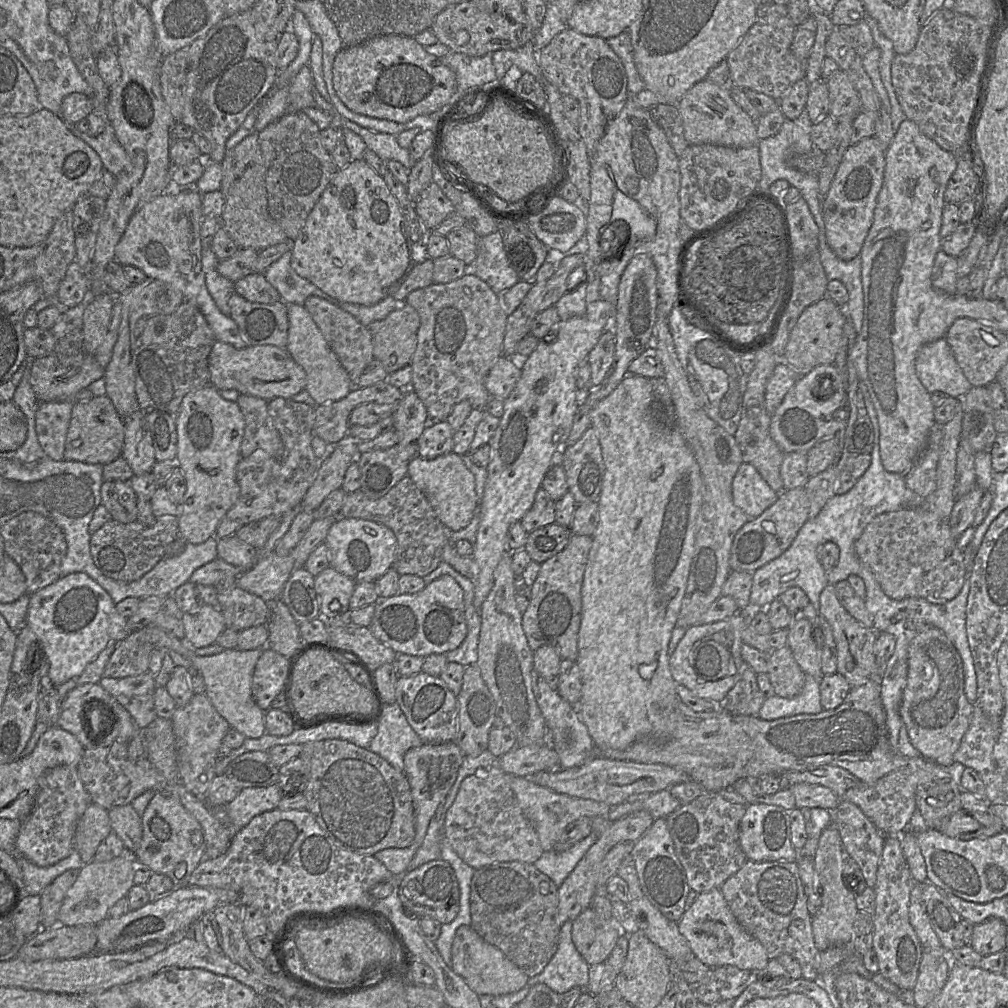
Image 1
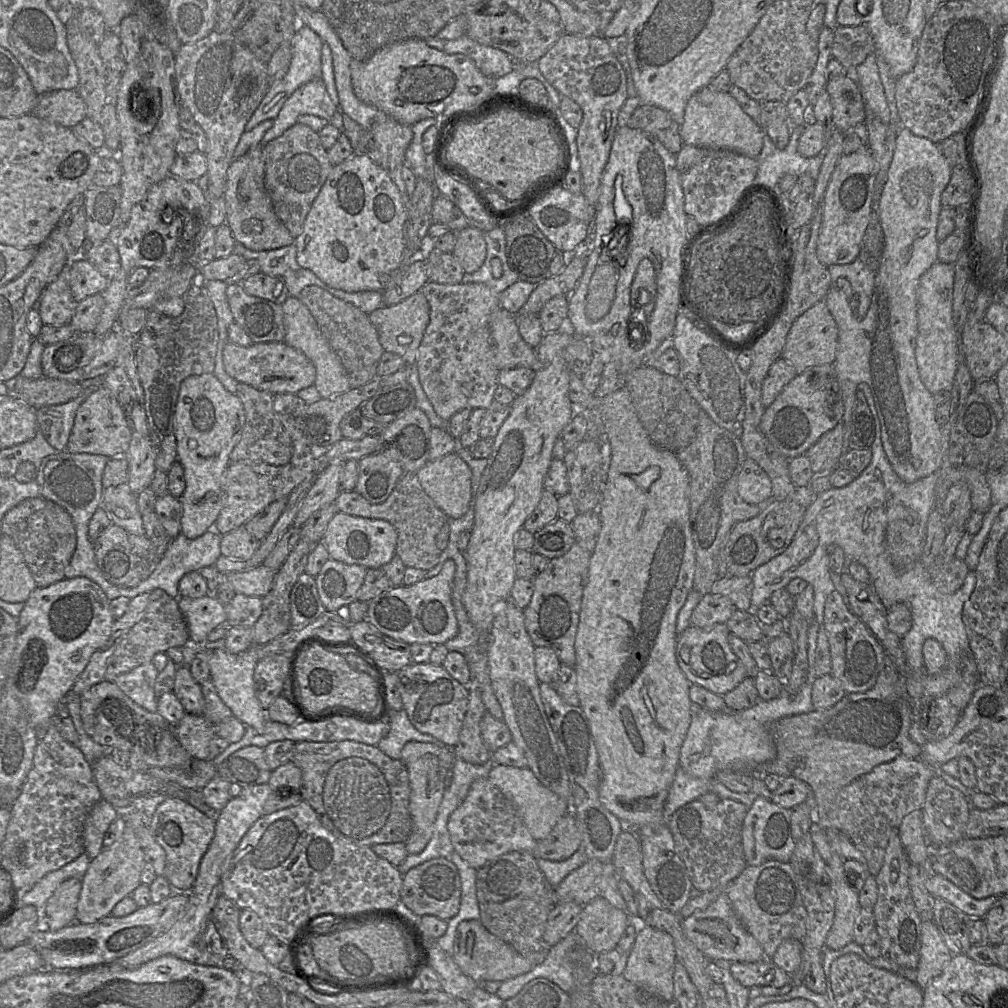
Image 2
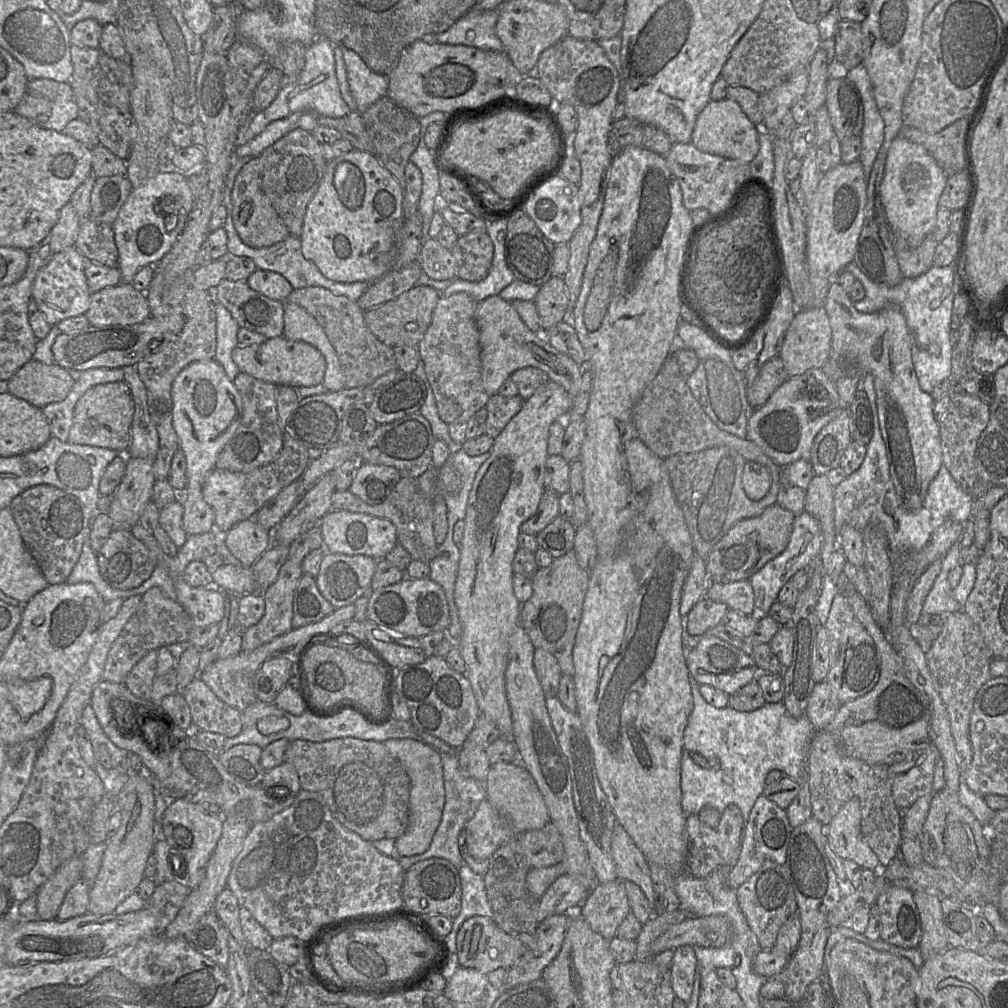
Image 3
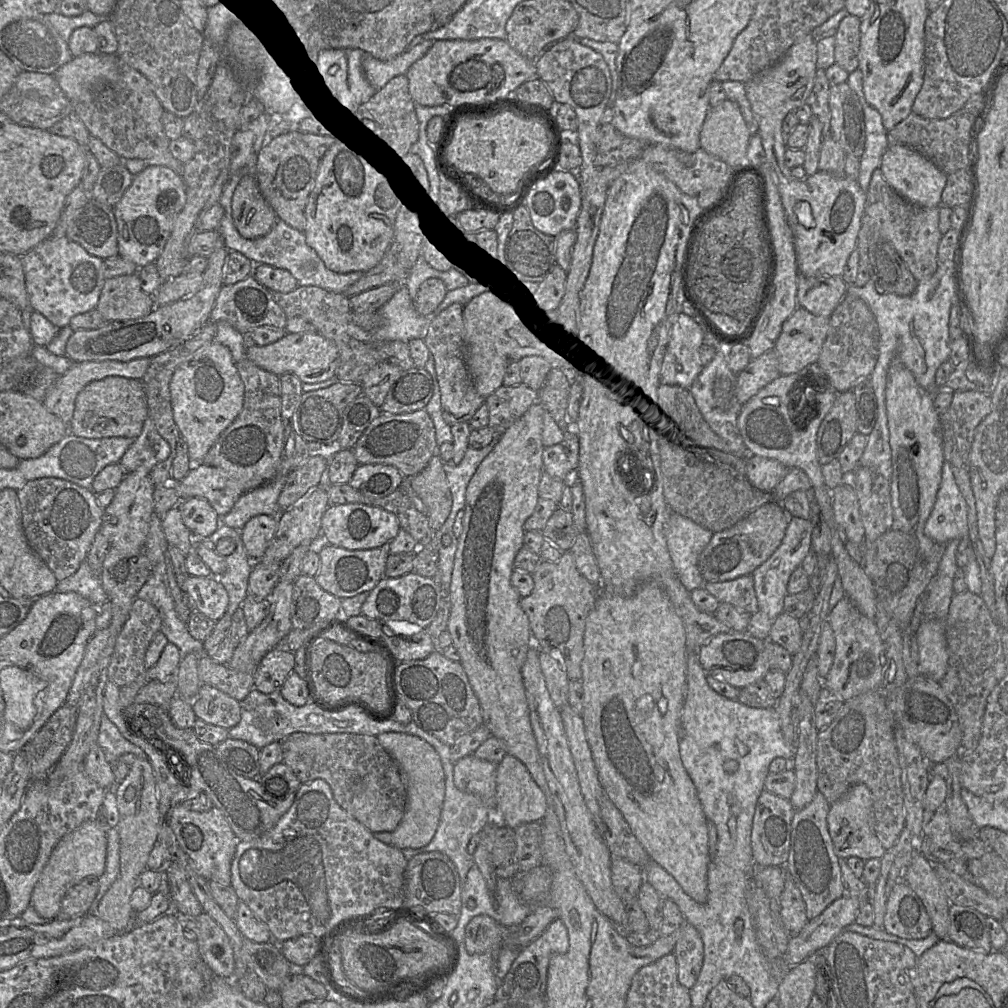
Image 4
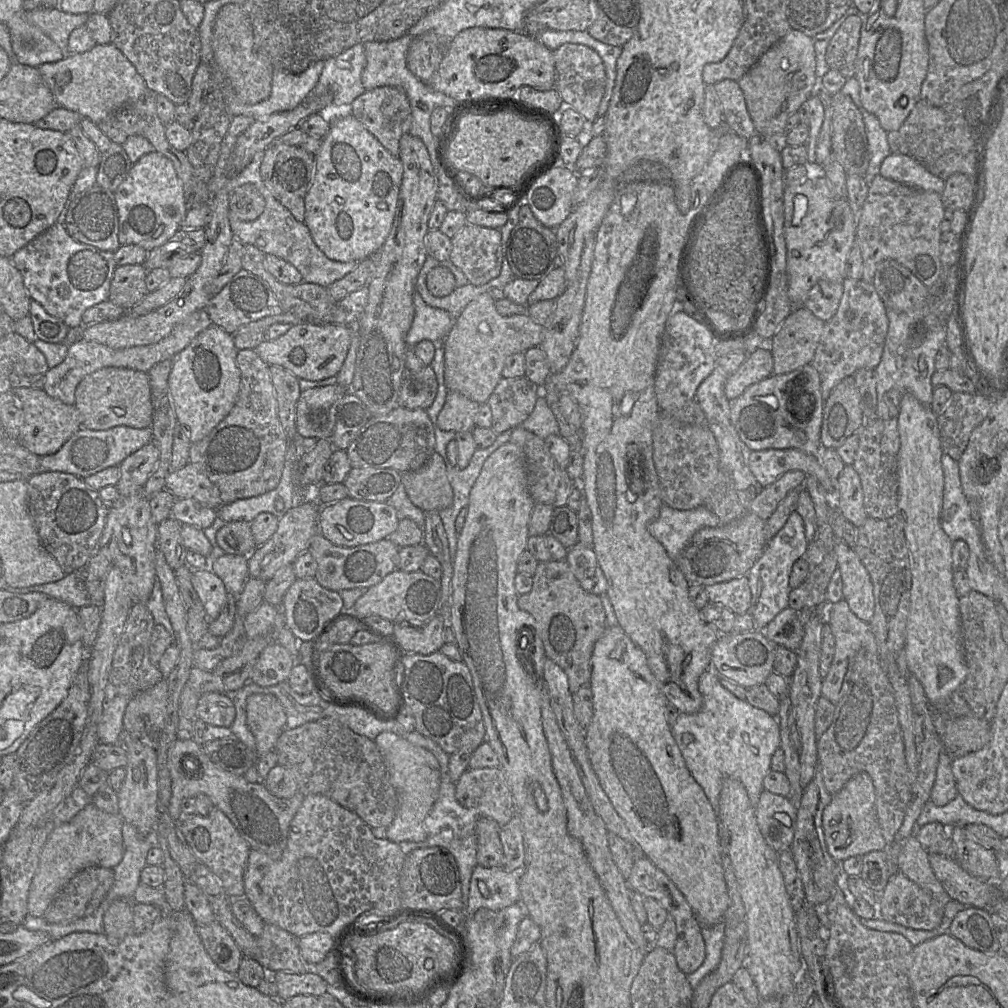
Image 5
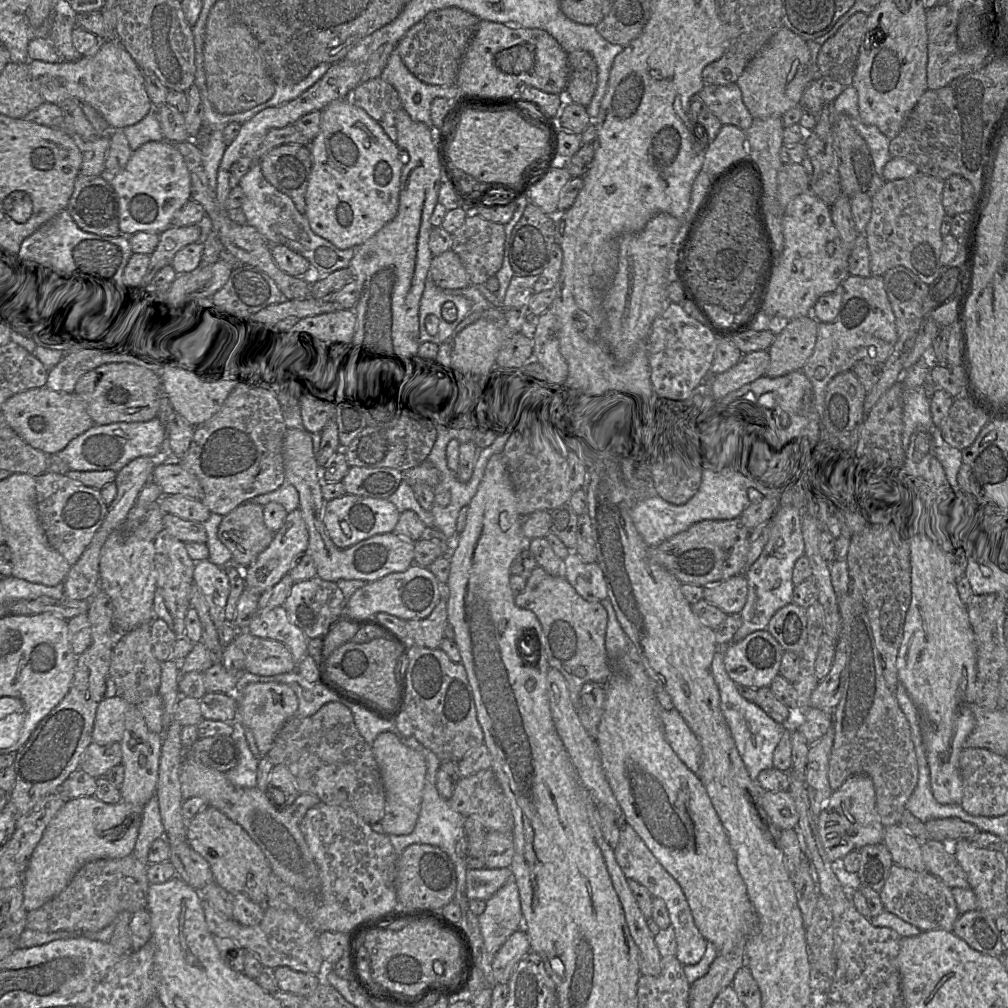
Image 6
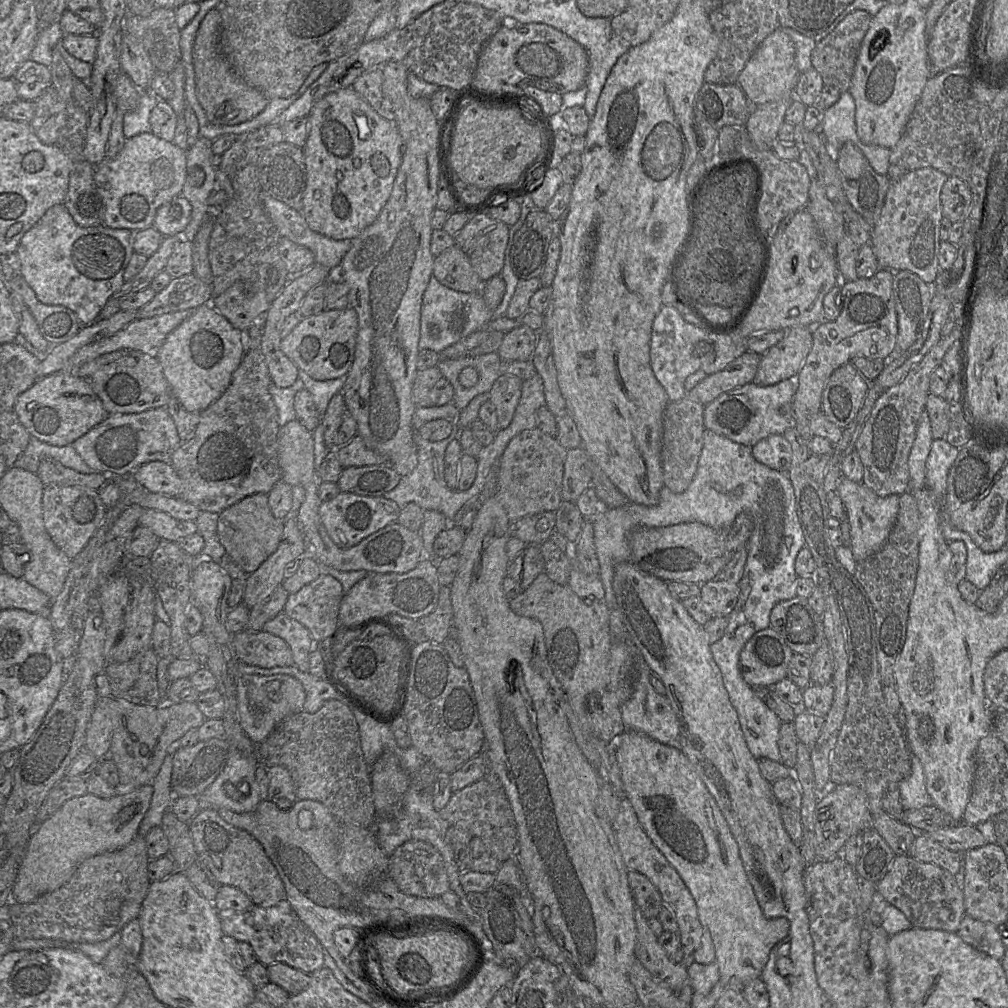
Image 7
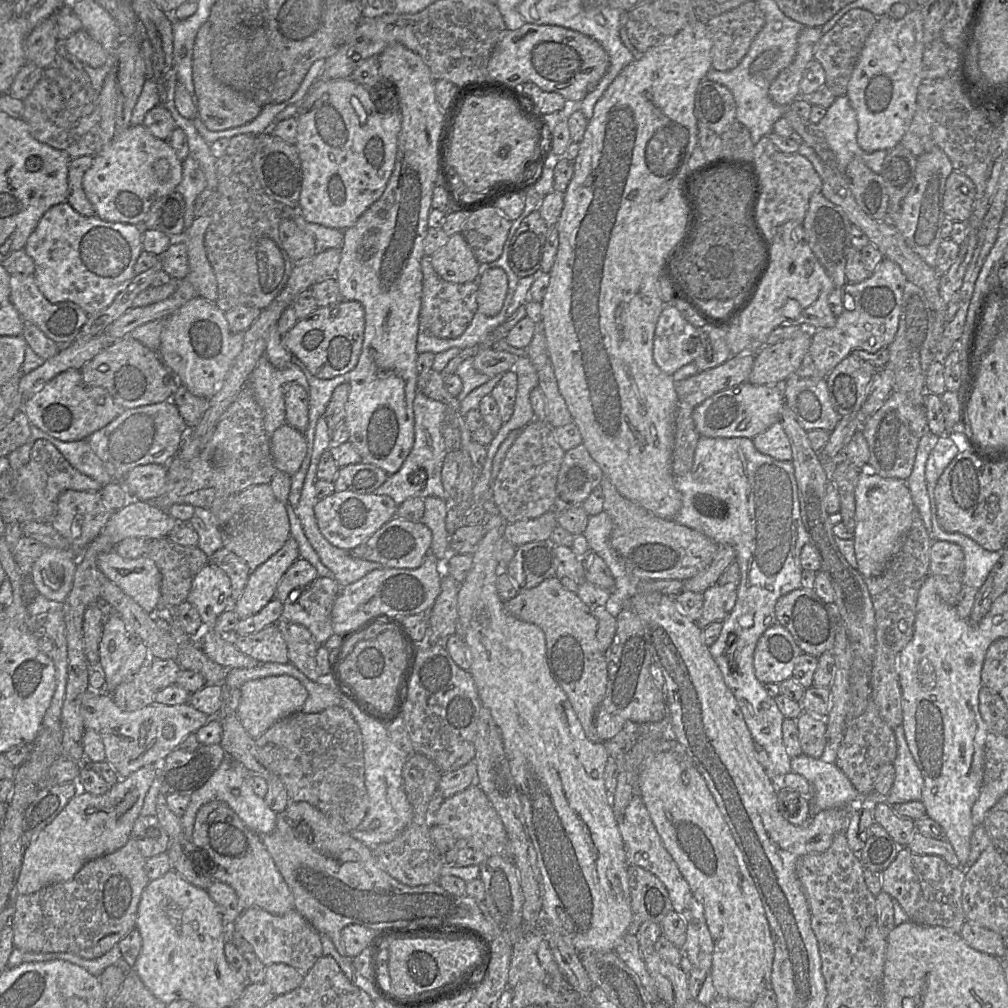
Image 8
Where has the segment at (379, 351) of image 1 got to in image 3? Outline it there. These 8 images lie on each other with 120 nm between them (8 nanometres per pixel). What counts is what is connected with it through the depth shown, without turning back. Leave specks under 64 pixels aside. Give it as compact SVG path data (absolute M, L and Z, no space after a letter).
M415 285L399 297L364 312L368 328L382 343L390 347L418 346L433 318L442 293L426 285Z

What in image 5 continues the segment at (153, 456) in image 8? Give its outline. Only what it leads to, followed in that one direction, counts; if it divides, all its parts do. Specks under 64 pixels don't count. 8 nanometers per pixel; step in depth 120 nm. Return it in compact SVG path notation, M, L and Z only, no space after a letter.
M116 426L108 430L89 430L81 427L56 453L41 456L41 472L64 472L84 479L107 467L119 466L126 457L152 440L151 427L137 429L128 426Z

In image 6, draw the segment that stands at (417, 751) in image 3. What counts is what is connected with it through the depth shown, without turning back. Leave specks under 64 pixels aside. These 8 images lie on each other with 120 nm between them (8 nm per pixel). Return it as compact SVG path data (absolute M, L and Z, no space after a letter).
M391 732L377 736L372 751L380 769L385 788L385 815L380 821L386 835L409 835L415 829L422 803L426 761L422 754L405 746Z

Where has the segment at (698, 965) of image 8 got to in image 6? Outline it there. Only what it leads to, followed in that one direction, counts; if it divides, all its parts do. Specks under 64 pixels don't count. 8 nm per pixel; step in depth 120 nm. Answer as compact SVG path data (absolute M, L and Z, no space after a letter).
M622 821L620 823L619 842L613 850L616 860L626 878L633 879L642 884L653 897L664 901L677 941L675 957L682 965L697 964L706 952L707 940L702 936L695 924L686 896L679 883L665 870L632 826L626 822Z

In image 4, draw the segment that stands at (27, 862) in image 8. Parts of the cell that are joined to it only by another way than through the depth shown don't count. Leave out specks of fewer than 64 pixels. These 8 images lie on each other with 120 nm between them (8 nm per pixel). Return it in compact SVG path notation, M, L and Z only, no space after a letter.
M102 819L89 820L66 834L57 843L34 886L30 900L30 905L41 917L47 920L56 919L62 899L73 886L86 877L99 878L104 873L108 844L107 830Z

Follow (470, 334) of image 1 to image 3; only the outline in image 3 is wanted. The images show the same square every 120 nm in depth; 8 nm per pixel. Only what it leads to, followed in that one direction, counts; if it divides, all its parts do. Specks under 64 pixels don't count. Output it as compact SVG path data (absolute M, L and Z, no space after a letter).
M465 292L448 297L441 295L434 309L431 324L418 345L426 379L436 400L438 414L446 424L467 422L479 409L486 406L490 398L482 380L479 330L475 321L477 305L478 302Z

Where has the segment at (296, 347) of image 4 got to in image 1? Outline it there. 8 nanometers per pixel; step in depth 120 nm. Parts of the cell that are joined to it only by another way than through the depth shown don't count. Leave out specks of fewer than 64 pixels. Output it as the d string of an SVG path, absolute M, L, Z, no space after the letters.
M217 341L208 357L210 384L217 390L233 389L240 394L255 396L266 401L274 398L292 399L305 390L306 373L291 357L286 348L273 345L247 346L237 349Z

